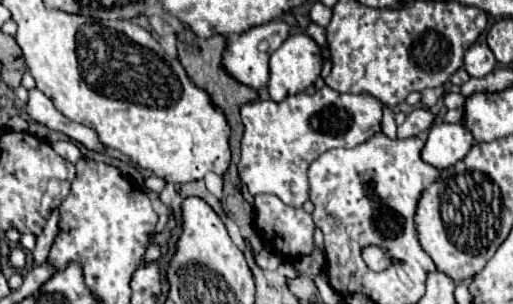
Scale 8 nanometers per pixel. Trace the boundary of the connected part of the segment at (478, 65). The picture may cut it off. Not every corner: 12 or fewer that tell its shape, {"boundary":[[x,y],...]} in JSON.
{"boundary":[[474,43],[464,55],[470,77],[486,77],[496,57],[486,45]]}

